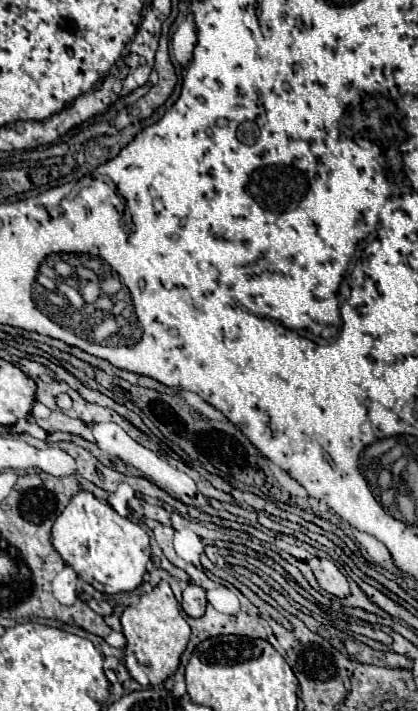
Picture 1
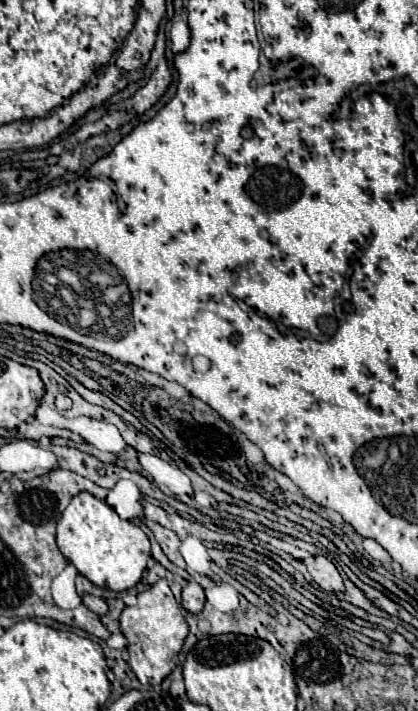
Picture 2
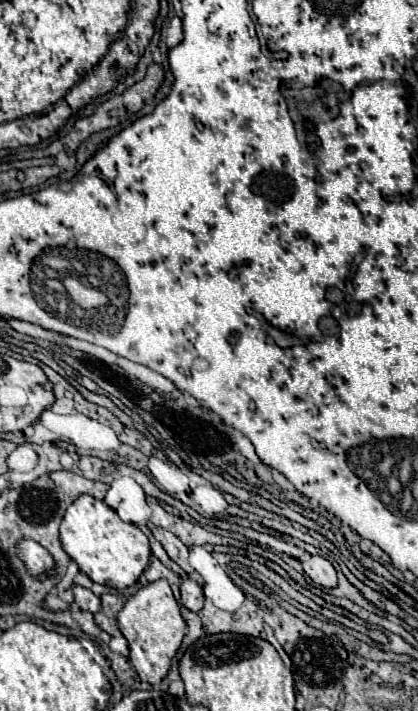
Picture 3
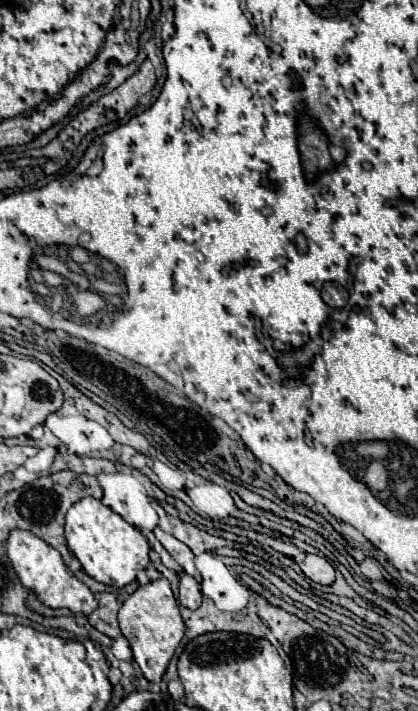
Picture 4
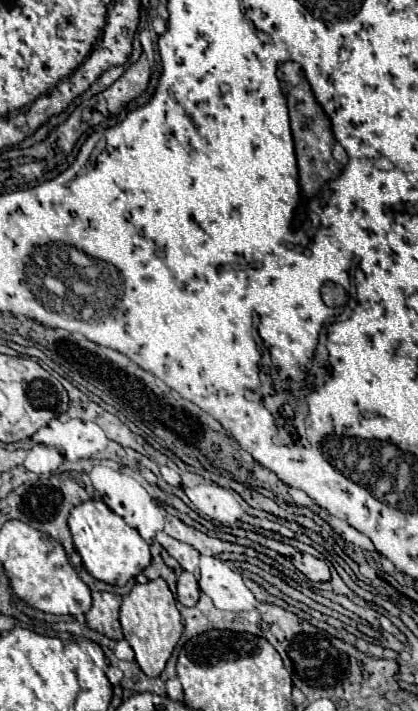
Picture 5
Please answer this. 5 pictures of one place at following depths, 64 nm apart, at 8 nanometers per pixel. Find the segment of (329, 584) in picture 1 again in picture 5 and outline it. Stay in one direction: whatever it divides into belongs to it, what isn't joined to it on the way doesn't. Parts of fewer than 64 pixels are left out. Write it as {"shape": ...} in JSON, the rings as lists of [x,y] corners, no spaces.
{"shape":[[[290,552],[288,558],[292,560],[292,564],[310,580],[314,582],[328,582],[330,580],[330,570],[326,566],[326,562],[314,558],[314,556],[300,556],[300,552]]]}

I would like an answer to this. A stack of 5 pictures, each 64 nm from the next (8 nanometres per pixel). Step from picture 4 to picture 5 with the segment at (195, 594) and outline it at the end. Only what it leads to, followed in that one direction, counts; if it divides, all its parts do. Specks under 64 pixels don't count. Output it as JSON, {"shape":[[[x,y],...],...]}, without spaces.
{"shape":[[[182,572],[178,576],[178,590],[176,590],[176,596],[178,596],[178,602],[184,604],[184,606],[194,606],[200,598],[200,588],[198,588],[198,582],[196,578],[190,574],[190,572]]]}

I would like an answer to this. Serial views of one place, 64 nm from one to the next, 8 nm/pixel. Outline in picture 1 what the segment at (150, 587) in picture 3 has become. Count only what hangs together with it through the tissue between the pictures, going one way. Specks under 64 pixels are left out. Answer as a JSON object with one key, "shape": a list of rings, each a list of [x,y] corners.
{"shape":[[[160,582],[158,586],[154,586],[152,592],[140,596],[140,602],[136,606],[128,606],[122,612],[120,622],[122,622],[122,634],[128,640],[124,648],[126,652],[124,662],[130,676],[136,682],[140,682],[144,688],[156,686],[176,672],[180,664],[180,654],[184,652],[190,640],[190,626],[184,620],[168,582]]]}

